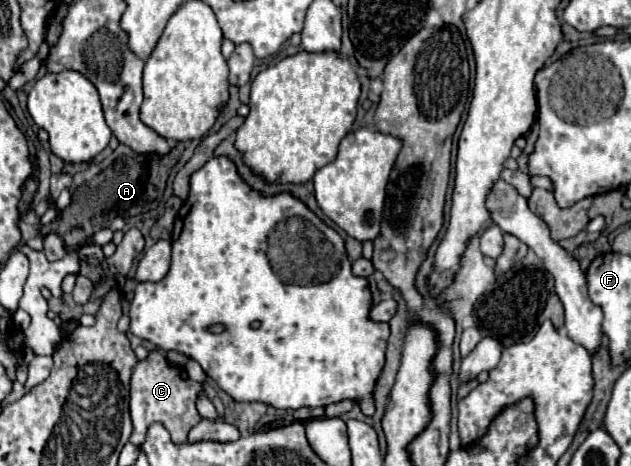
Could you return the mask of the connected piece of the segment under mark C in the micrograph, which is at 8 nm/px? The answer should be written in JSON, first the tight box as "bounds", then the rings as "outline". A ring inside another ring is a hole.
{"bounds":[129,349,201,447],"outline":[[[157,349],[151,351],[147,359],[135,365],[131,377],[131,397],[129,397],[129,411],[133,419],[131,443],[139,447],[145,441],[149,425],[153,423],[163,423],[175,443],[187,443],[191,427],[201,421],[201,415],[195,409],[195,399],[199,391],[201,383],[193,383],[183,367],[171,365],[161,351]]]}

